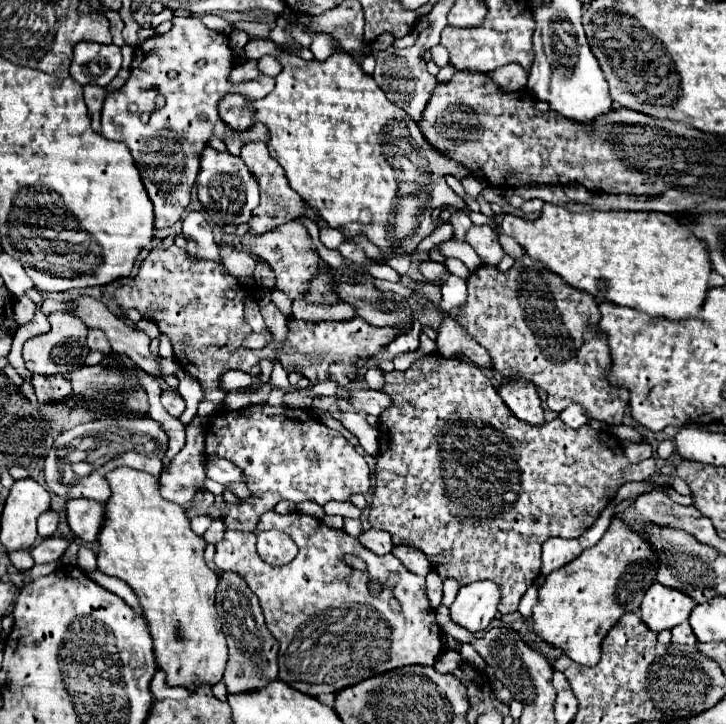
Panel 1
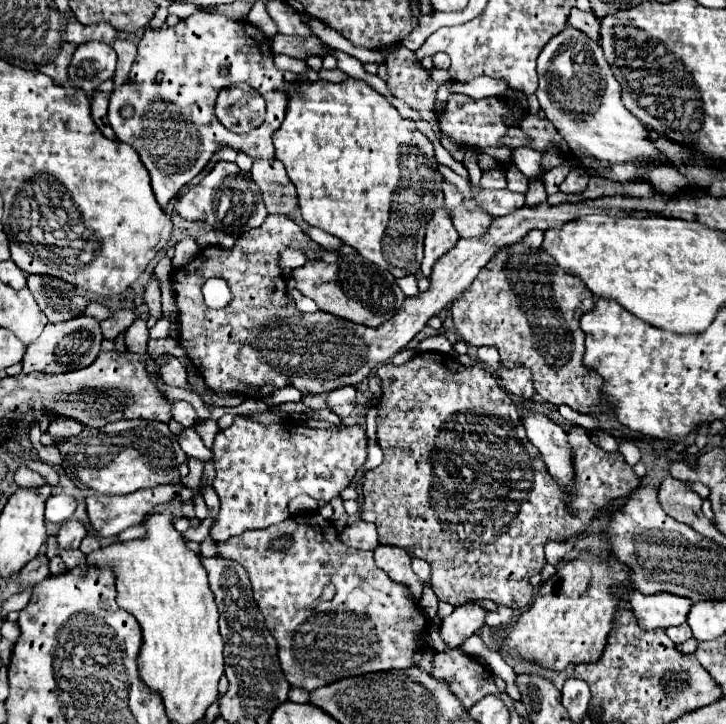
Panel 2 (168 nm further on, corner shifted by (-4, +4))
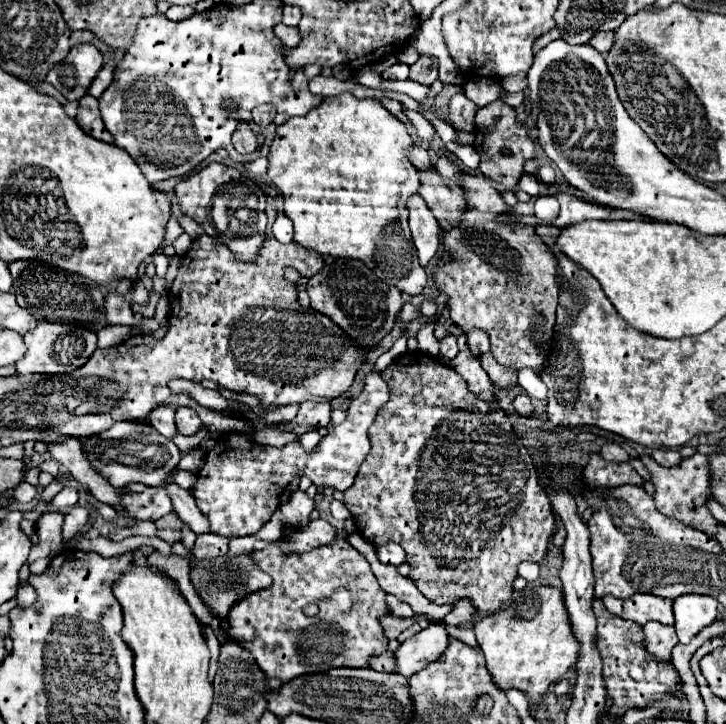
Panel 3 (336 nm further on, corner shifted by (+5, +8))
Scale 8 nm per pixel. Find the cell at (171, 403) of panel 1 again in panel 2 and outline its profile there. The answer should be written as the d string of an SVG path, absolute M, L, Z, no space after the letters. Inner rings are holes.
M174 401L174 421L178 421L184 427L194 427L198 423L198 415L194 407L186 401Z

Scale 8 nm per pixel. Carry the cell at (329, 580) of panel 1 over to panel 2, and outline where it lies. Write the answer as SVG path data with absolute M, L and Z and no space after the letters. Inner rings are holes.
M288 517L278 525L258 531L244 531L242 535L218 543L220 557L232 559L248 571L252 597L264 615L266 629L276 639L280 667L288 683L292 687L314 691L352 675L412 667L412 657L418 651L416 637L426 627L426 617L420 613L412 593L404 585L394 583L382 569L376 567L372 551L346 547L338 541L334 529L330 529L330 535L324 535L324 527L320 523L320 517ZM278 537L292 539L292 545L288 549L272 549L272 543ZM326 583L336 587L336 595L328 603L318 603Z

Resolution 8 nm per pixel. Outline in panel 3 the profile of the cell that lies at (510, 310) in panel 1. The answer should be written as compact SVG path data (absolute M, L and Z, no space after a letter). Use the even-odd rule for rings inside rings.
M467 175L463 179L463 189L469 203L469 215L465 215L465 223L461 223L461 227L443 233L443 249L457 251L457 263L437 263L435 269L435 283L439 291L449 297L449 317L465 333L471 329L485 331L491 339L491 353L499 365L511 367L515 371L529 367L541 375L549 357L549 349L543 349L543 341L553 341L551 337L555 333L555 309L559 305L561 279L557 271L557 257L545 243L541 243L533 227L517 229L497 227L497 223L493 223L493 215L513 209L503 203L501 193L489 183L489 179Z

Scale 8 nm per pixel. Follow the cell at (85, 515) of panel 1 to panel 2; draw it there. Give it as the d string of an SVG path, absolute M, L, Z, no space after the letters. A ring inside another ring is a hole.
M160 485L154 489L142 489L122 497L90 495L86 499L86 511L92 527L102 537L114 537L126 527L138 525L148 517L154 507L170 503L174 499L174 485Z

